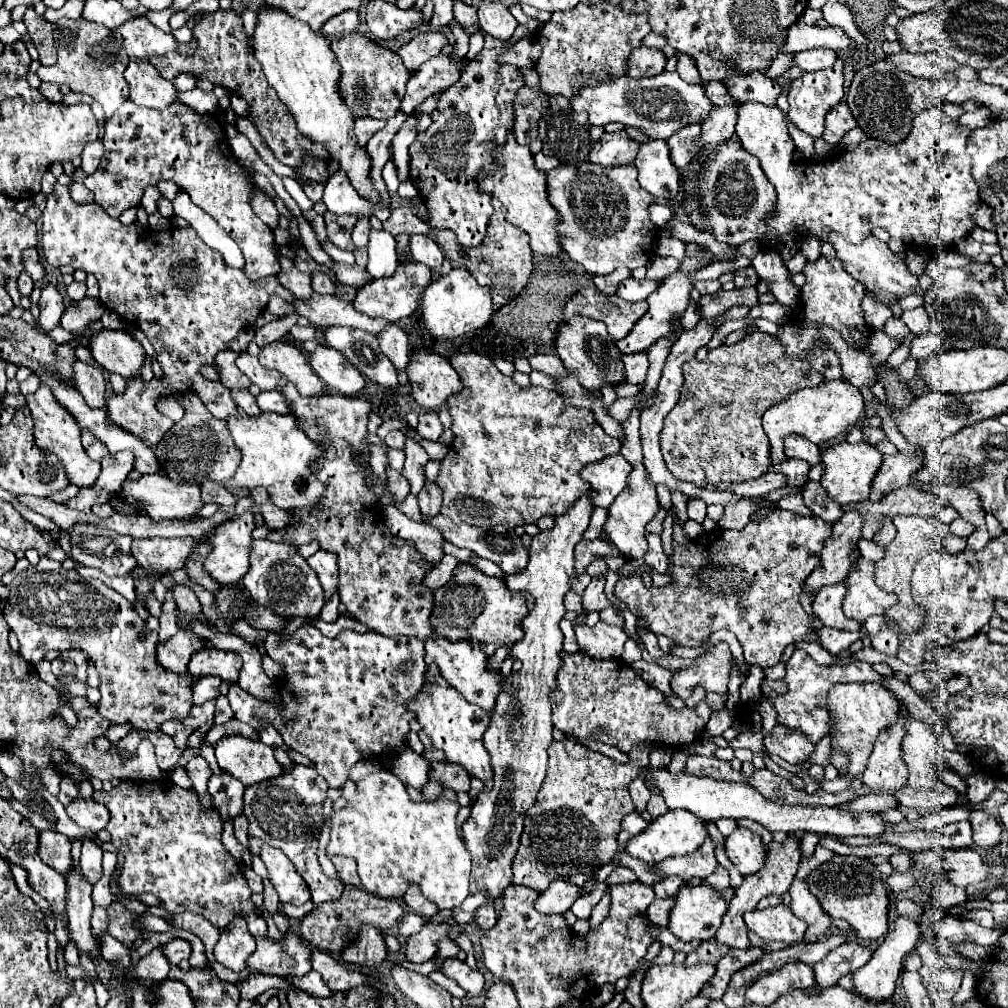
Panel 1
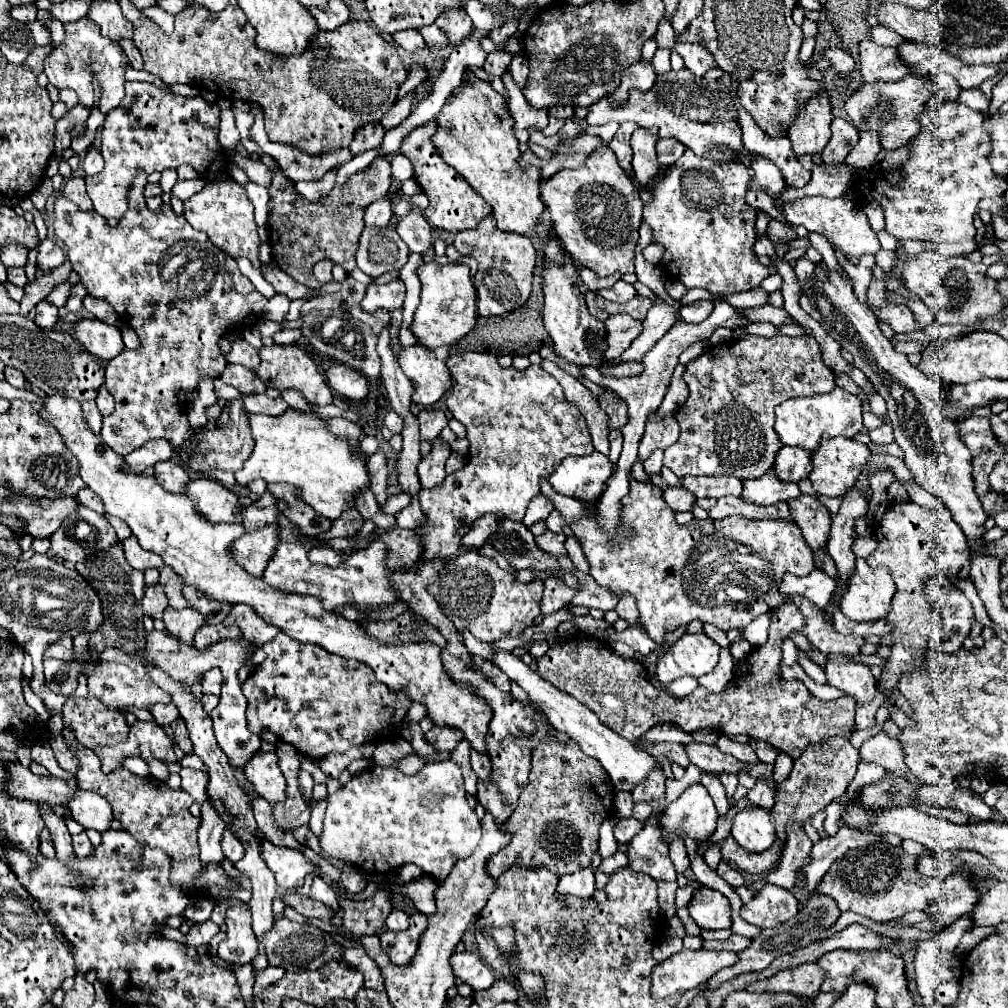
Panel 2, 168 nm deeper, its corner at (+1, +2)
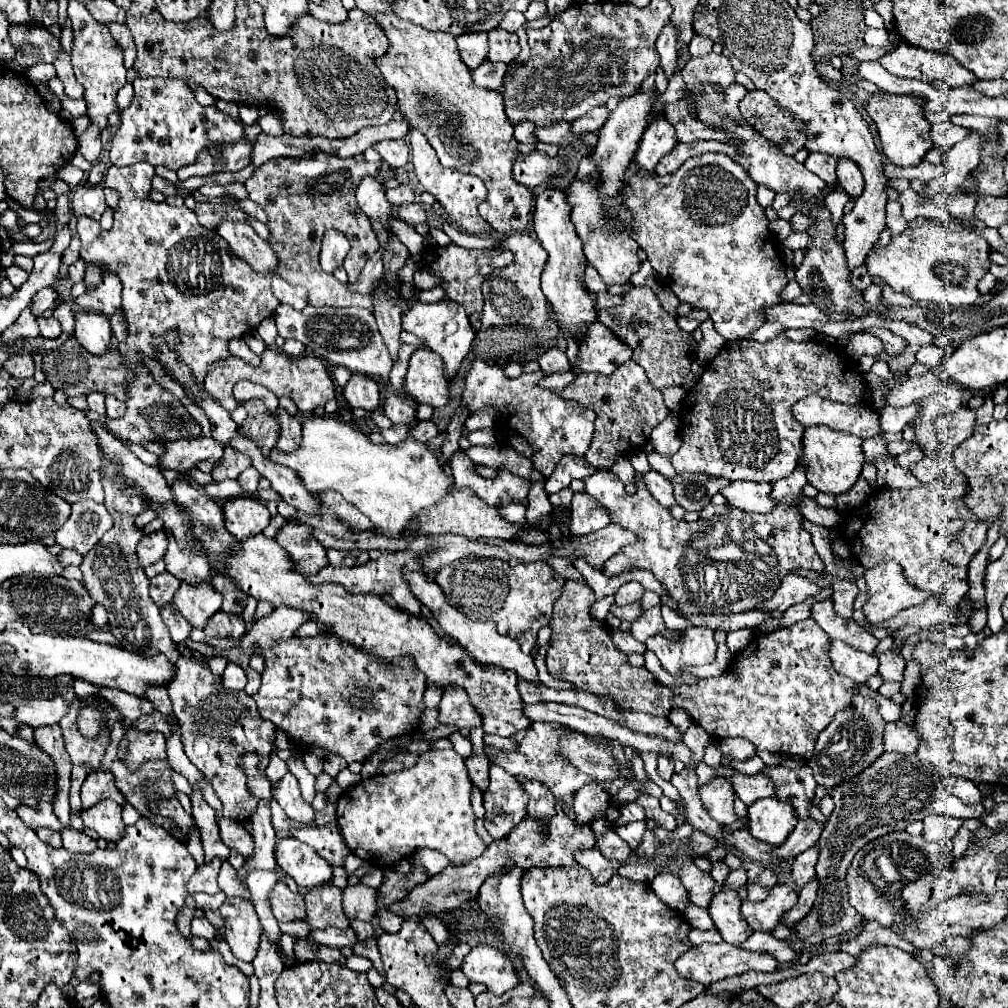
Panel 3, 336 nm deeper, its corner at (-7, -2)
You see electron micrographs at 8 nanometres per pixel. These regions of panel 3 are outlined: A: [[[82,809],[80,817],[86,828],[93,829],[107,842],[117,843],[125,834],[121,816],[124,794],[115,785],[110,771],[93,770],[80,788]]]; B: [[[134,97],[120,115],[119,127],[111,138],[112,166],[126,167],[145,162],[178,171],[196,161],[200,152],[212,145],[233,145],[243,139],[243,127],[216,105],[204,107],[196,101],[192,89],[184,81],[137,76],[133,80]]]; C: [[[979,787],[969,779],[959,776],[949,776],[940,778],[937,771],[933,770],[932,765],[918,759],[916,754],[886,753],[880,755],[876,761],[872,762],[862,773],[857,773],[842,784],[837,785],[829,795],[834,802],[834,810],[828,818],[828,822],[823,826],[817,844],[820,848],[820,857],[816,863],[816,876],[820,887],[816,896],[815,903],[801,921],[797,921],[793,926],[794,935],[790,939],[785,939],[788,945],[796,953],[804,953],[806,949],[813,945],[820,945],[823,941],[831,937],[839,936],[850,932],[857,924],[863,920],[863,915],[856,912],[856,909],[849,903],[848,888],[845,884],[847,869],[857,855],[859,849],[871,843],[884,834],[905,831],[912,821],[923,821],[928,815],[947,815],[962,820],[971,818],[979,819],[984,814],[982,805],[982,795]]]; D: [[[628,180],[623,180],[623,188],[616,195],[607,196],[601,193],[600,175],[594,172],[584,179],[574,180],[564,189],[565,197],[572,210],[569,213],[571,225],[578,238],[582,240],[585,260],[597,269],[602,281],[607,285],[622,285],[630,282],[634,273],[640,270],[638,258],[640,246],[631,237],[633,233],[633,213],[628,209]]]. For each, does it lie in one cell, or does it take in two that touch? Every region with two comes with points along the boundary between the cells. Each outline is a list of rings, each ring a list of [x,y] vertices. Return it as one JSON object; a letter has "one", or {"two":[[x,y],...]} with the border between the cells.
{"A":{"two":[[121,804],[105,799],[99,800],[84,809]]},"B":"one","C":{"two":[[943,778],[944,786],[966,804],[980,802]]},"D":"one"}

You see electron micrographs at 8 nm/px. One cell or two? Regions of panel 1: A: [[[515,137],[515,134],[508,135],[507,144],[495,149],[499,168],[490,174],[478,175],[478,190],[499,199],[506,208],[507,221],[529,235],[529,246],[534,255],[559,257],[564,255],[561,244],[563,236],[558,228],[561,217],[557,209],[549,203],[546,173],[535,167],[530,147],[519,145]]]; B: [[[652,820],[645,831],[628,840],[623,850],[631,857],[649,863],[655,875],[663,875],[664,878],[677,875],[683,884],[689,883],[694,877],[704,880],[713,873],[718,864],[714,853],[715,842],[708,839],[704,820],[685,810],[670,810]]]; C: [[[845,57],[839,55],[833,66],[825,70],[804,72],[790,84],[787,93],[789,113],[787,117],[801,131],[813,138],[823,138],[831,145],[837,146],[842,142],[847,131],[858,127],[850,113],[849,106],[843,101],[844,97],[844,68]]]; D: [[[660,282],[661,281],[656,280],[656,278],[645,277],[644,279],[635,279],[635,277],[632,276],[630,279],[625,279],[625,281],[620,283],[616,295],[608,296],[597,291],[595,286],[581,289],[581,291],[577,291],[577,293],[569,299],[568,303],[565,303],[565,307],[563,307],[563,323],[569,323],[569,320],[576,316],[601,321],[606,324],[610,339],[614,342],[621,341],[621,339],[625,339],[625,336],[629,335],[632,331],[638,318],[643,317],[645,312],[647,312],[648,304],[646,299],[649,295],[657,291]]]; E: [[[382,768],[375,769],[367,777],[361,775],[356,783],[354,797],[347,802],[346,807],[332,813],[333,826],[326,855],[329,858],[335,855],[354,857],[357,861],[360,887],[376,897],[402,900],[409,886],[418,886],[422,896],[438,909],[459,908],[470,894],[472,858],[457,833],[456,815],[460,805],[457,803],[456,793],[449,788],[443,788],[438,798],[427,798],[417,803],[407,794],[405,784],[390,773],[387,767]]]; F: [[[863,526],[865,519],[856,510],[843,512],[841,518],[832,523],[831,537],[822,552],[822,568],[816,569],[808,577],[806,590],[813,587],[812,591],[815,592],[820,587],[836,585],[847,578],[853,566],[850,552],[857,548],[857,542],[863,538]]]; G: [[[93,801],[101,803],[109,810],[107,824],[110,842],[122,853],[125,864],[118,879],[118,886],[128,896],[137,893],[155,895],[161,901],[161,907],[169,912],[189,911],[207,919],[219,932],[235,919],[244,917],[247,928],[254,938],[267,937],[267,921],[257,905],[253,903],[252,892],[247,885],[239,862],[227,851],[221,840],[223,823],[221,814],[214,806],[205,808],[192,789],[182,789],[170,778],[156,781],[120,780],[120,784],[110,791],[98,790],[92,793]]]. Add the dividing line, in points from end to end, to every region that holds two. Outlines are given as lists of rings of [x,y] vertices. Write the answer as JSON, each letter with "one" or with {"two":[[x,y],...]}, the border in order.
{"A":"one","B":{"two":[[707,839],[692,853],[677,857],[667,857],[651,865]]},"C":{"two":[[842,100],[825,115],[821,132],[822,136]]},"D":{"two":[[616,295],[630,302],[645,300]]},"E":"one","F":"one","G":"one"}

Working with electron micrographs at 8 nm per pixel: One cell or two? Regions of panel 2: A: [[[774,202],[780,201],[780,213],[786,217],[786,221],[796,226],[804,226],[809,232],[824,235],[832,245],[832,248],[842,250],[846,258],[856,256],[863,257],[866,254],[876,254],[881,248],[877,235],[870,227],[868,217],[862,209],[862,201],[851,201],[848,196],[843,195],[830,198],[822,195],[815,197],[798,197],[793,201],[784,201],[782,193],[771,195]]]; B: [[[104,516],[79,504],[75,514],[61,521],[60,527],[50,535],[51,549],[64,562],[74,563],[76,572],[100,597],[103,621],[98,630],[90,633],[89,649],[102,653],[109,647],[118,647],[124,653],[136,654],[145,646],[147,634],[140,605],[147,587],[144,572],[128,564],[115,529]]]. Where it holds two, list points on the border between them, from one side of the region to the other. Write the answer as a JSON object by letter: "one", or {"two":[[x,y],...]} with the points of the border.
{"A":"one","B":{"two":[[118,542],[108,548],[89,554],[75,564]]}}

